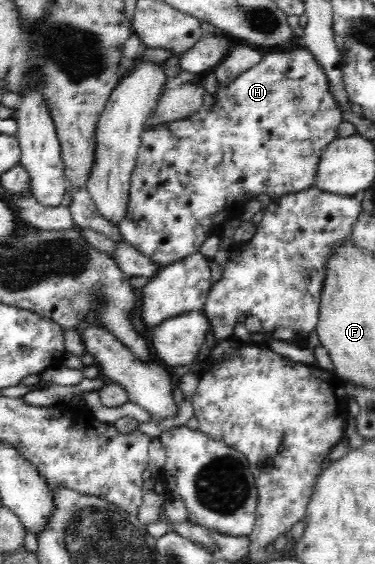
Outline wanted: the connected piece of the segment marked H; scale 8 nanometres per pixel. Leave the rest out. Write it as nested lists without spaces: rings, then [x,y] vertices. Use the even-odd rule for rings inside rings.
[[[298,43],[294,47],[282,47],[264,52],[262,59],[254,67],[248,68],[248,71],[240,74],[232,83],[220,88],[219,94],[215,95],[214,98],[213,110],[210,112],[201,109],[191,115],[190,119],[159,124],[146,129],[142,133],[136,167],[131,175],[132,185],[129,189],[127,213],[119,225],[120,239],[135,247],[154,265],[161,268],[166,268],[169,264],[186,259],[190,255],[196,255],[206,239],[212,237],[212,235],[221,236],[223,224],[231,219],[240,218],[245,207],[260,194],[266,194],[272,200],[287,194],[296,194],[308,190],[315,183],[320,155],[323,155],[324,149],[330,142],[337,139],[337,128],[343,121],[342,112],[340,112],[335,99],[332,99],[332,91],[328,86],[326,74],[316,64],[316,59],[310,54],[310,50]]]

